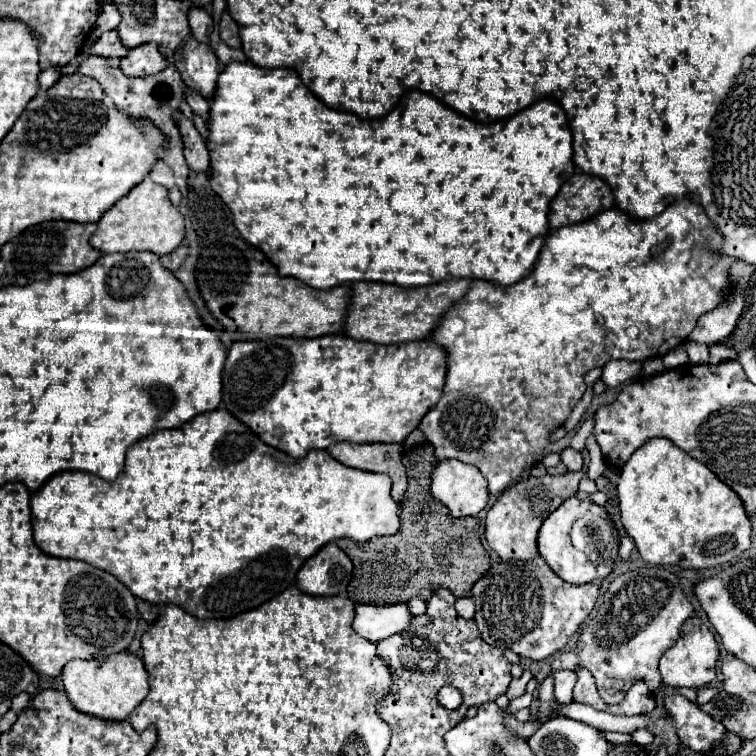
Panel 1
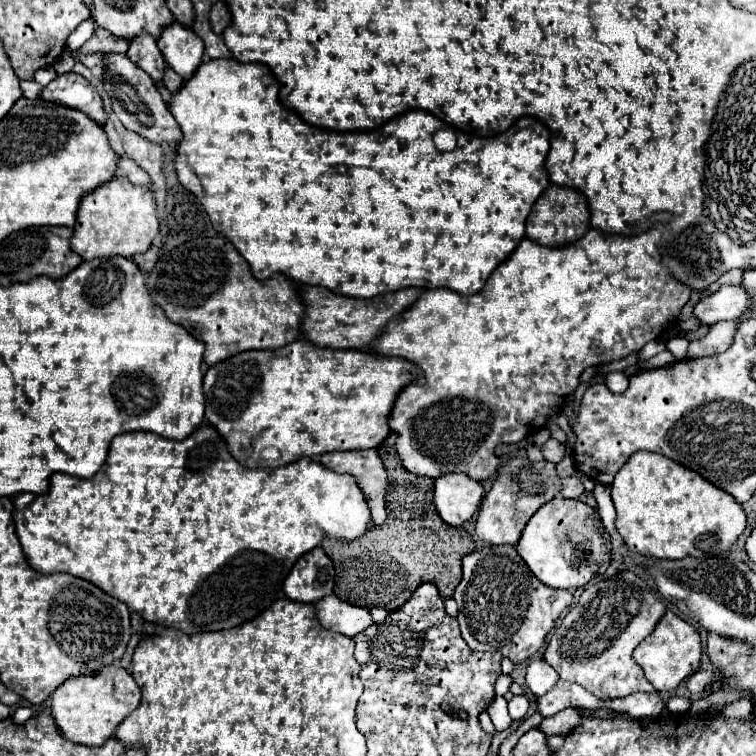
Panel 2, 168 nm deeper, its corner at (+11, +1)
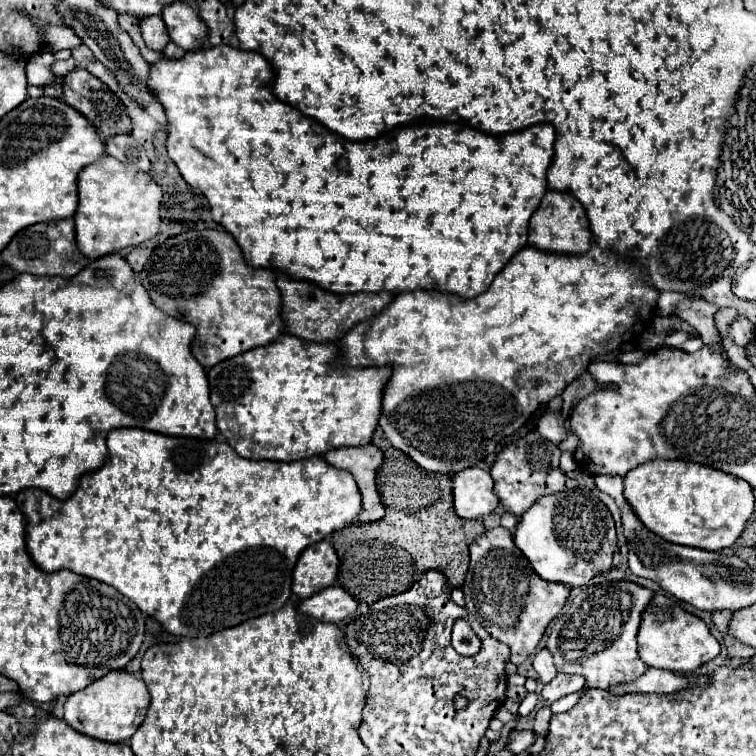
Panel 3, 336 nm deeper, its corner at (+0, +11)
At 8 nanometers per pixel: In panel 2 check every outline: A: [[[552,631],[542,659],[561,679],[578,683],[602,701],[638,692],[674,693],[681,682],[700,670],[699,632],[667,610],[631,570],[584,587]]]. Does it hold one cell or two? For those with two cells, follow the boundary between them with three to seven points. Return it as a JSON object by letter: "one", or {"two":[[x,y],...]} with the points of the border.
{"A":{"two":[[666,609],[656,625],[631,653],[632,658],[640,667],[644,678],[656,690]]}}

